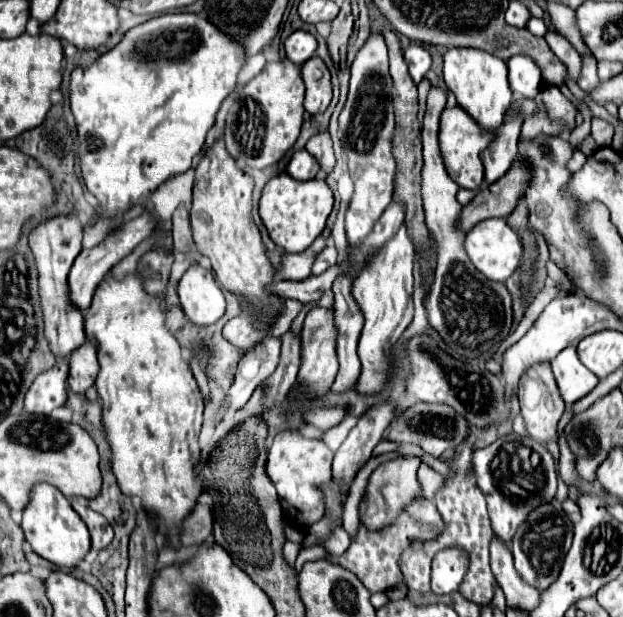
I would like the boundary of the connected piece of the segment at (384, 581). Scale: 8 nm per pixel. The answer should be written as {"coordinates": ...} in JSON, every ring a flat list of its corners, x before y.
{"coordinates":[[419,498,417,502,409,504,409,508,405,508,391,526,385,526,381,530,369,530,363,522,359,522,357,534,349,550,343,556,339,556,339,564,351,570,353,574,357,574,357,578,363,582,363,586,369,592,385,592,395,584,403,582,401,570,397,566,397,558,407,548,407,542,415,542,415,538,435,538,435,534,439,534,441,528,443,522,439,518,435,504,425,498]]}

